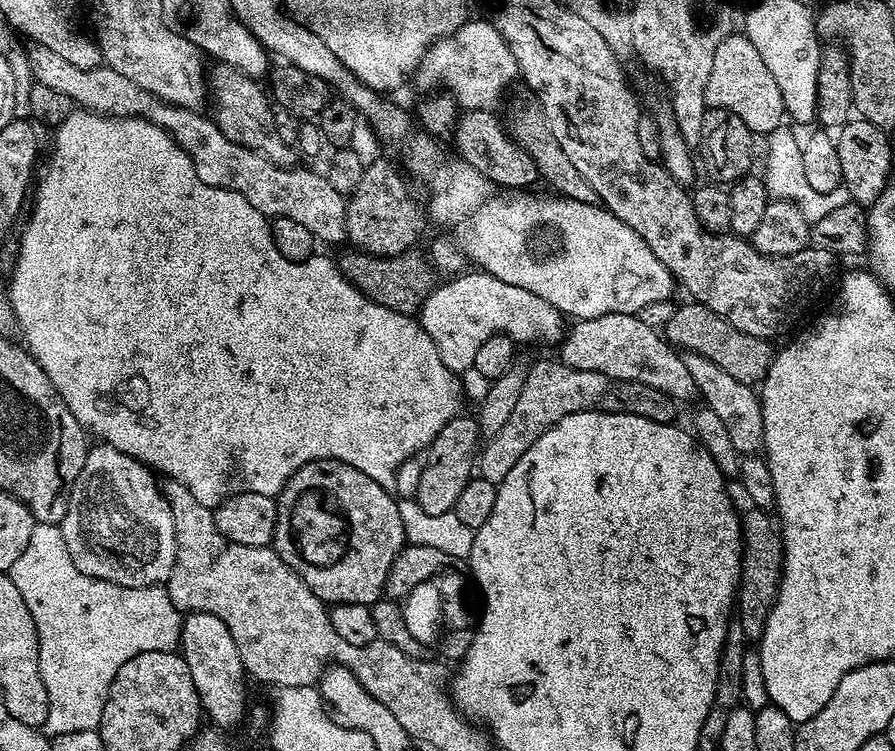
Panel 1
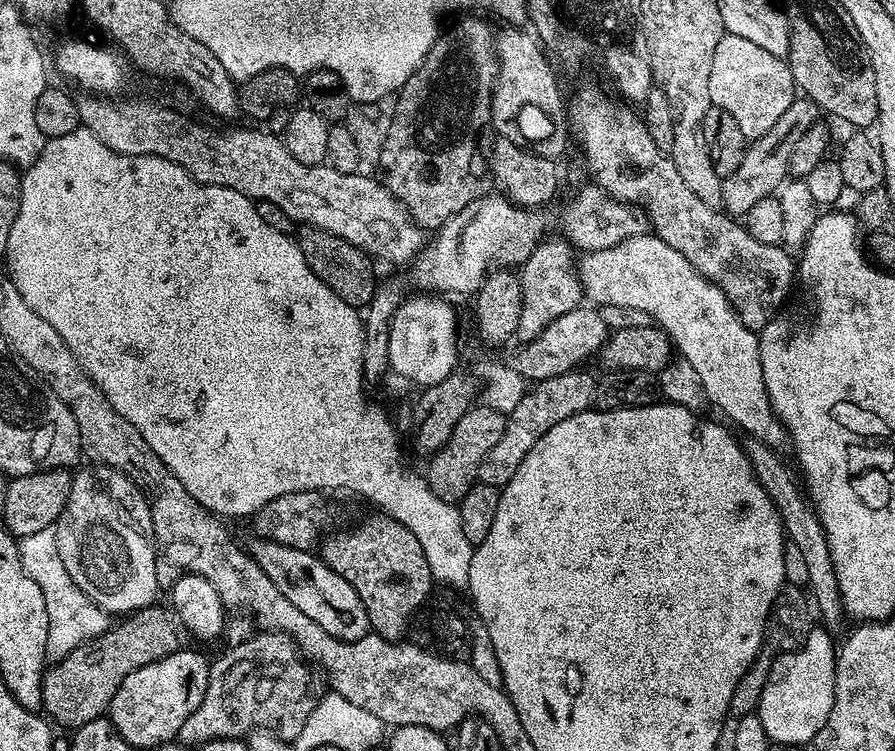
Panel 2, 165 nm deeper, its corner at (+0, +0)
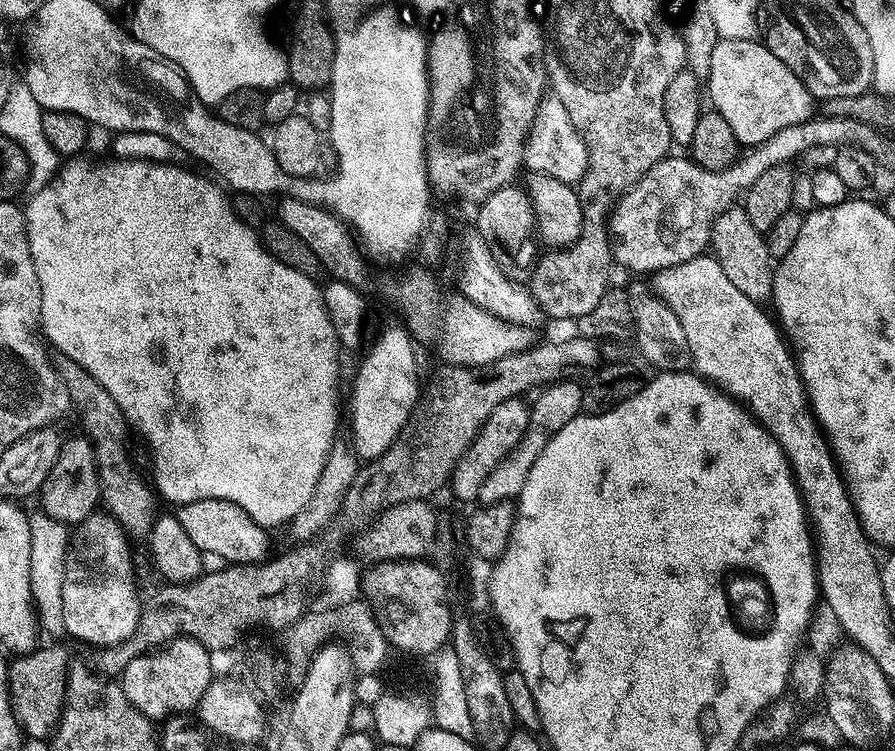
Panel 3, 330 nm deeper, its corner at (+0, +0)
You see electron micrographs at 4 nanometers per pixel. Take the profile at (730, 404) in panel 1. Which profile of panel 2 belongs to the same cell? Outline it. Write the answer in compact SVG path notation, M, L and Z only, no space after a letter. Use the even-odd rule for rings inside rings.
M751 438L745 439L743 446L744 453L750 458L752 468L756 472L756 477L762 482L766 492L770 494L770 498L780 514L780 520L784 523L784 535L787 543L798 546L799 552L804 557L807 570L810 573L807 587L810 589L810 596L814 601L814 608L819 619L821 616L825 620L825 622L823 621L825 625L842 623L843 620L846 620L846 613L840 597L840 587L832 561L832 551L828 545L820 516L813 508L811 499L805 494L798 482L796 485L791 472L780 461L781 453L777 449L767 448L762 442Z

